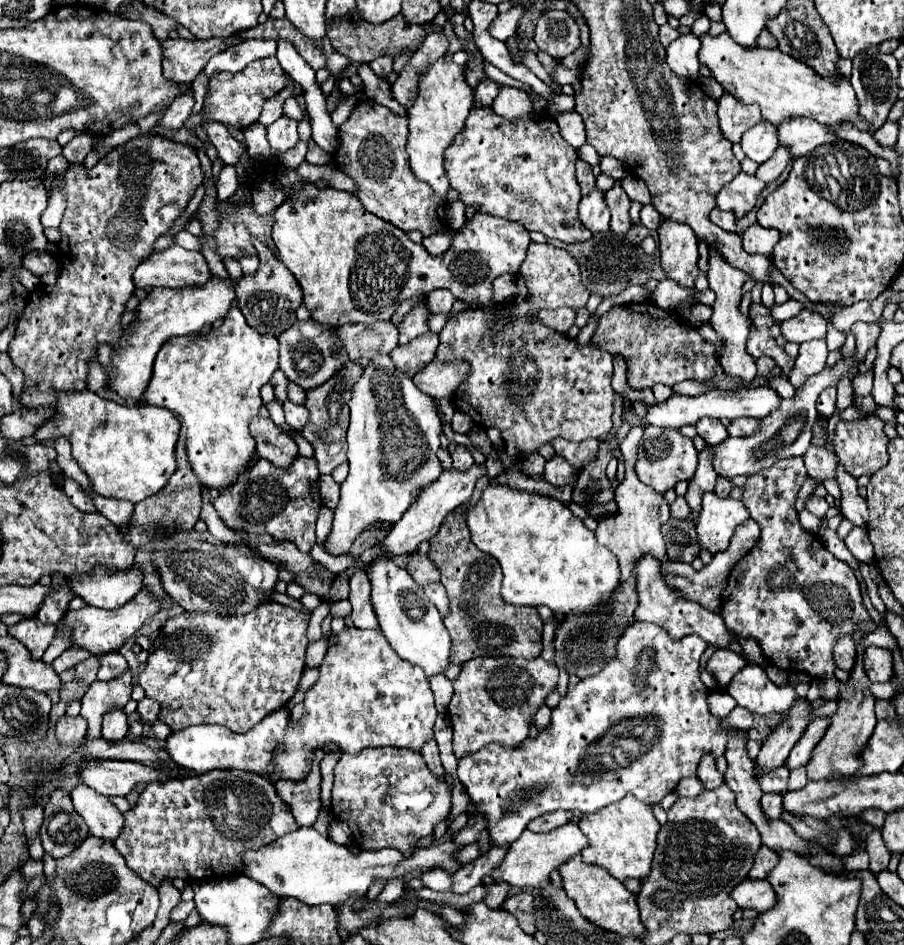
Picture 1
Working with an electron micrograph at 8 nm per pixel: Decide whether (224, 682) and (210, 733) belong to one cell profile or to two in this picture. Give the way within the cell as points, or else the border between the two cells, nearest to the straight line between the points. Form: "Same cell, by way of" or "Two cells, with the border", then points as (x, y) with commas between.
Two cells, with the border (171, 731), (184, 730), (188, 726), (198, 724), (219, 724), (237, 733), (246, 733), (253, 727)

